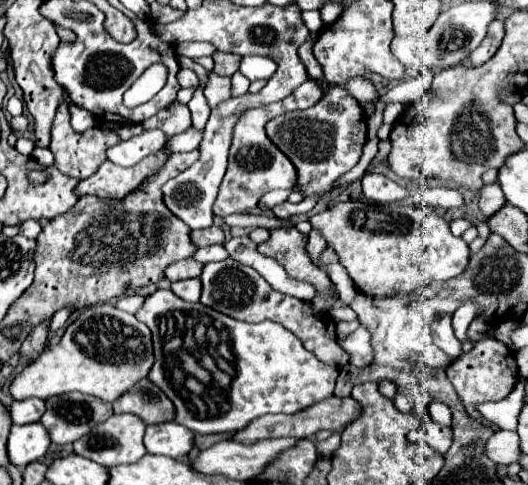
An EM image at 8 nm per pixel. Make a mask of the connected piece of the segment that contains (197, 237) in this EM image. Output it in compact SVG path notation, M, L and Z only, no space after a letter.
M210 226L204 230L192 230L192 242L202 248L202 246L212 246L212 244L222 244L224 242L224 232L220 226Z

